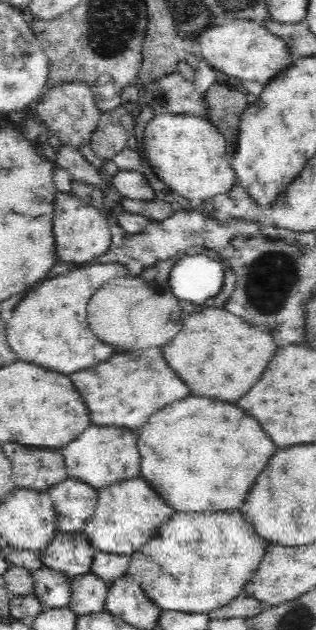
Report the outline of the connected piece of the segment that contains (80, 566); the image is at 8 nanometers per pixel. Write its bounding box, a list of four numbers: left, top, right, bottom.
[39,530,97,579]

